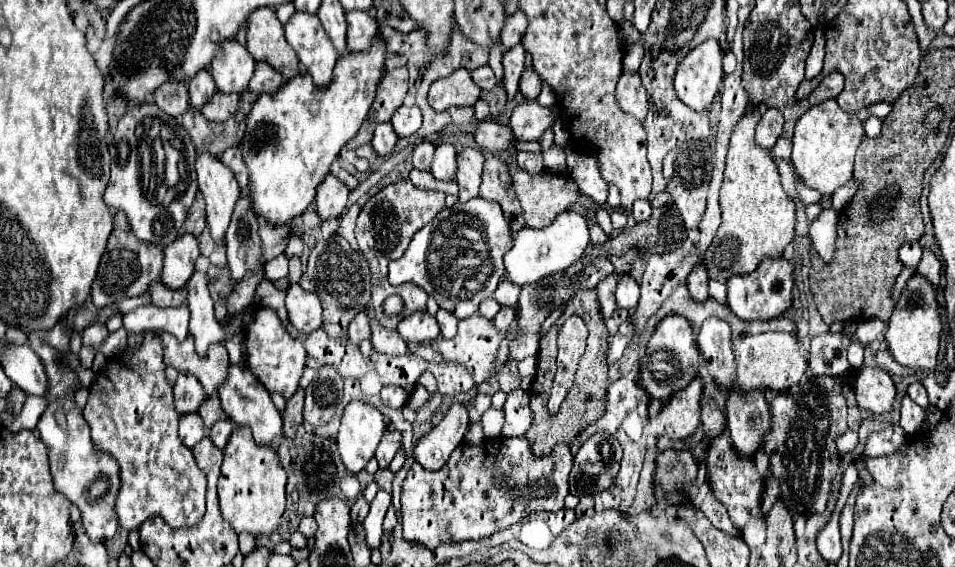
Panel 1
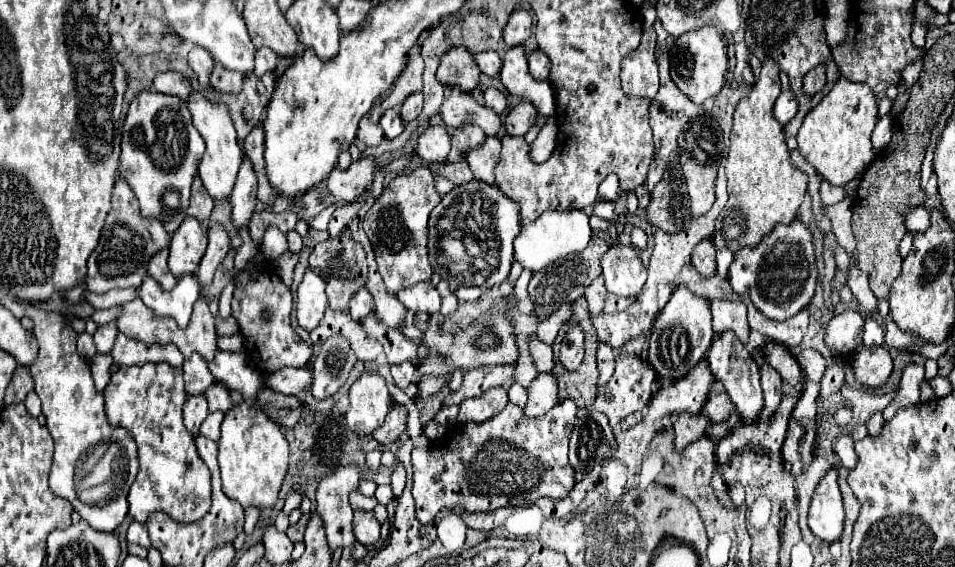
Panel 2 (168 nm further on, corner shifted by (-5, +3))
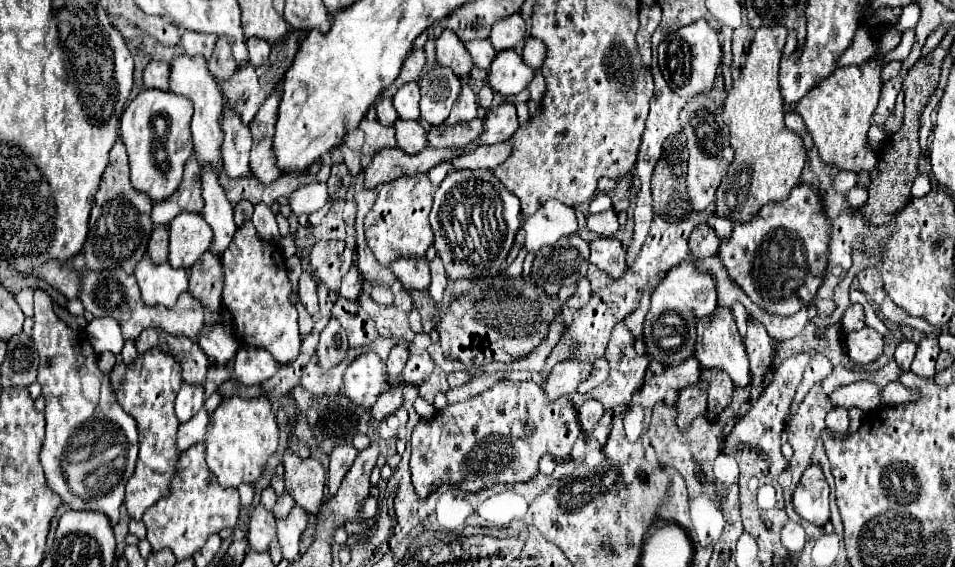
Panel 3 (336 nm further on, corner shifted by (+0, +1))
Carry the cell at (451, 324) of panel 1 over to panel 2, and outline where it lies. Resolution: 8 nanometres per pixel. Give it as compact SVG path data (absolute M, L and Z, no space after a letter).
M443 280L439 282L437 290L439 290L439 296L441 296L441 314L443 314L443 316L451 316L451 314L459 308L457 298L447 290L447 284L445 284Z

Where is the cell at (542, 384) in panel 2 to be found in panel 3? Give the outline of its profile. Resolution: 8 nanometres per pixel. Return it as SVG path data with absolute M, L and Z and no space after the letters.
M576 358L564 360L552 368L548 382L544 384L544 390L550 396L550 400L556 400L556 396L570 396L576 392L578 384L590 376L590 372L592 362Z

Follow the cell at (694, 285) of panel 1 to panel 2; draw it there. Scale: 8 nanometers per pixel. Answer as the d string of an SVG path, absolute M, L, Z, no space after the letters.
M703 240L691 254L691 264L703 278L715 276L715 248L711 240Z

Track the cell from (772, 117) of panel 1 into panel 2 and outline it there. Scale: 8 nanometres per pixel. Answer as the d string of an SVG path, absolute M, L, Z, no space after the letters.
M789 90L787 92L781 92L779 98L777 98L777 102L775 102L775 106L773 106L775 120L781 126L785 126L795 114L797 114L797 100L795 100L795 96Z

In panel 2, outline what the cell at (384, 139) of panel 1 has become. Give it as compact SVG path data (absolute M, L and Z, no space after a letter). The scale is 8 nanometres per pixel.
M387 110L387 112L381 116L379 126L383 128L385 138L397 138L397 136L403 132L403 120L401 120L401 116L399 116L397 110Z

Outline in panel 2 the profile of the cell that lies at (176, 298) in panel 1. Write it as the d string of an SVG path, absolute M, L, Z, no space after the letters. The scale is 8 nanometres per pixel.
M161 250L159 254L155 254L155 258L151 258L149 274L161 284L163 290L173 290L175 288L177 278L167 268L167 250Z

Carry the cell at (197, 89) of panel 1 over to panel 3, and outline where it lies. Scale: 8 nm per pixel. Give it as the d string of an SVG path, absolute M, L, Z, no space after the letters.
M184 32L182 36L182 48L184 52L190 52L192 56L194 54L202 54L202 56L210 56L212 50L214 50L214 44L216 44L216 38L214 34L204 34L204 32Z

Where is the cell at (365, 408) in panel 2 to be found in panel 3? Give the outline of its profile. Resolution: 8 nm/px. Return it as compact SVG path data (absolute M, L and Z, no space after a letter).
M374 352L358 356L344 372L344 392L358 406L372 408L378 394L386 388L390 388L390 384L384 376L384 364Z

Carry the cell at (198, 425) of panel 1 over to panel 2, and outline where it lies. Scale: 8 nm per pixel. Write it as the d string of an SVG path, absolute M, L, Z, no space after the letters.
M189 396L187 402L185 402L185 408L183 408L183 422L185 422L185 428L193 434L193 436L199 436L199 428L201 424L205 422L209 410L207 410L207 400L205 396Z

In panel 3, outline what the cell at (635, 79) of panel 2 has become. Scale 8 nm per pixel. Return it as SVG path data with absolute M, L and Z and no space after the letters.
M654 2L652 6L644 6L644 4L640 6L640 28L636 34L636 42L638 42L638 48L642 52L644 64L650 64L650 60L652 60L650 38L660 24L660 16L662 16L662 8L658 2Z

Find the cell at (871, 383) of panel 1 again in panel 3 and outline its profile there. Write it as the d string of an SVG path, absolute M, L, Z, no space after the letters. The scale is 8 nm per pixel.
M864 326L862 330L854 330L846 334L848 356L856 364L870 364L882 354L882 334L874 328Z

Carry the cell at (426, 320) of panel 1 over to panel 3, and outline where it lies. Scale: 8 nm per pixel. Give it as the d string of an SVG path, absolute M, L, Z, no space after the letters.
M400 256L390 262L390 268L406 290L424 290L430 286L430 268L426 256Z

